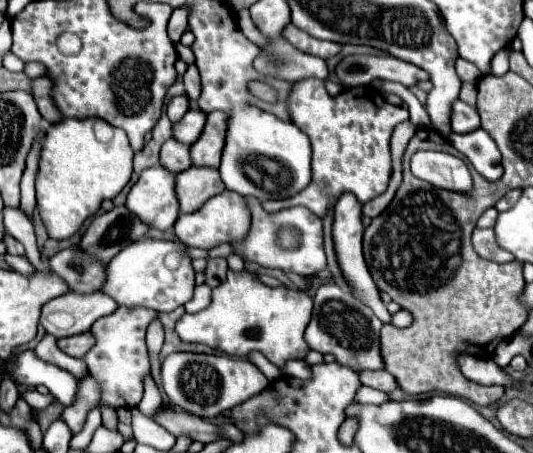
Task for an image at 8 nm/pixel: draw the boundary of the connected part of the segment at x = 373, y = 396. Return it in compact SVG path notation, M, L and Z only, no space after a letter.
M360 386L360 390L356 392L354 404L382 404L384 400L388 400L388 396L380 390L368 388L368 386Z

